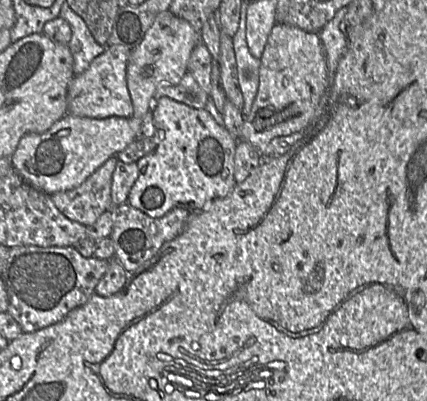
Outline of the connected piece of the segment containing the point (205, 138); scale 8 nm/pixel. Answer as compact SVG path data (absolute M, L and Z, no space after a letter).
M169 97L152 105L155 133L153 148L136 163L139 174L127 203L152 218L174 208L200 211L215 199L228 195L236 185L234 154L238 140L204 109L195 109Z

